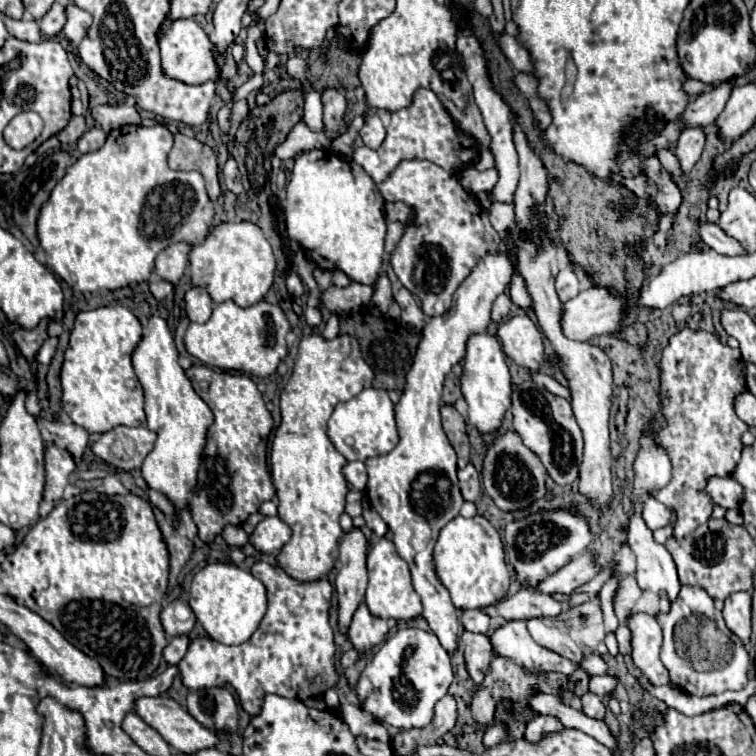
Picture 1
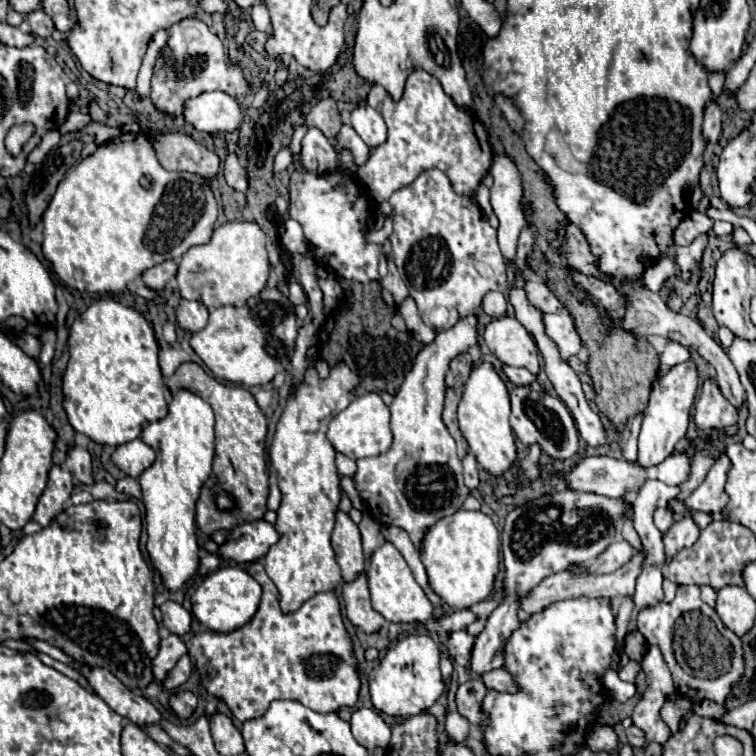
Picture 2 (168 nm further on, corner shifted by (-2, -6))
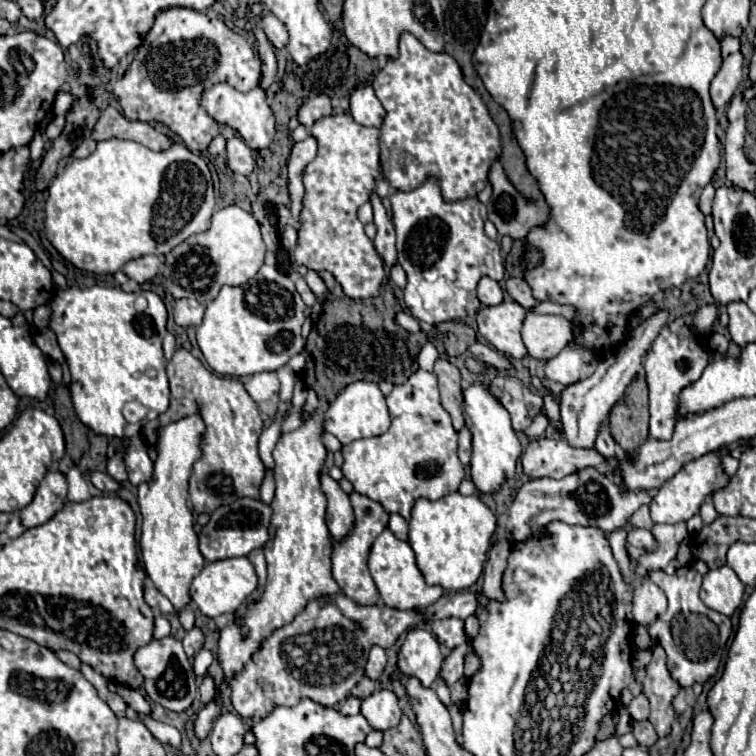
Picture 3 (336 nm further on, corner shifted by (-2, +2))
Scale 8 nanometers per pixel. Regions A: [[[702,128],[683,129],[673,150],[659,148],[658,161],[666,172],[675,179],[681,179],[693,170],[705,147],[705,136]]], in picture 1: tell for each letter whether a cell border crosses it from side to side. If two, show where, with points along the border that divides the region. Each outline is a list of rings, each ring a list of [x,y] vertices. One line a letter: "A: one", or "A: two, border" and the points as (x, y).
A: two, border (672, 150), (673, 155), (679, 162), (680, 171), (684, 176)

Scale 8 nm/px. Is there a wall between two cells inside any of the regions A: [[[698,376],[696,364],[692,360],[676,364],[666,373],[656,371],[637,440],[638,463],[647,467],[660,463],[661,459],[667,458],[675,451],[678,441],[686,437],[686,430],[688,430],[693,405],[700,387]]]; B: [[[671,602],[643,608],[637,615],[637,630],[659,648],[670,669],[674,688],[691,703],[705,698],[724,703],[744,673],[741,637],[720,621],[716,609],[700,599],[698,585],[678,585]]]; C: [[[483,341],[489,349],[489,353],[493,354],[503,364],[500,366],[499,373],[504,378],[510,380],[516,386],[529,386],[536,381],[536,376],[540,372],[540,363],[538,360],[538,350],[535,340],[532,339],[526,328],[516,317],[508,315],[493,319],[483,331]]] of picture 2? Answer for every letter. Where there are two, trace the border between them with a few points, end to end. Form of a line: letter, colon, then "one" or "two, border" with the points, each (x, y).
A: one
B: one
C: two, border (503, 364), (525, 367), (535, 377)

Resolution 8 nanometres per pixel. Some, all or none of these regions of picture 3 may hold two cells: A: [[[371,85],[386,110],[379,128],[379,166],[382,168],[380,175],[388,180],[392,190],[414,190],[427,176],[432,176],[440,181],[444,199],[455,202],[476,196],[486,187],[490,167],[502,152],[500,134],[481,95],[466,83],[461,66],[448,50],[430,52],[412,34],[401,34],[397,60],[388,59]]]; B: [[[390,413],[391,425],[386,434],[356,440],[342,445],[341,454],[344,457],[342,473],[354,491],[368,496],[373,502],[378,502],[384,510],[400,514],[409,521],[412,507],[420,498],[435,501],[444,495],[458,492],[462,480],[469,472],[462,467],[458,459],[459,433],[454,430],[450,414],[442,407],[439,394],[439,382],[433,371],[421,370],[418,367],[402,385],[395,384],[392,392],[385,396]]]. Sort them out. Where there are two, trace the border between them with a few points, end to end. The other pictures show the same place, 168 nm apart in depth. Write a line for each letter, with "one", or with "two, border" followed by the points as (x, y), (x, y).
A: one
B: one

